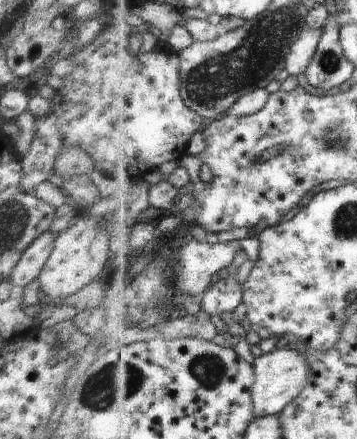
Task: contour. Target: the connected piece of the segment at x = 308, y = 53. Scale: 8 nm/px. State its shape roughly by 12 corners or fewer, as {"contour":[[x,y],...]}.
{"contour":[[307,28],[286,69],[302,76],[316,56],[323,32]]}

